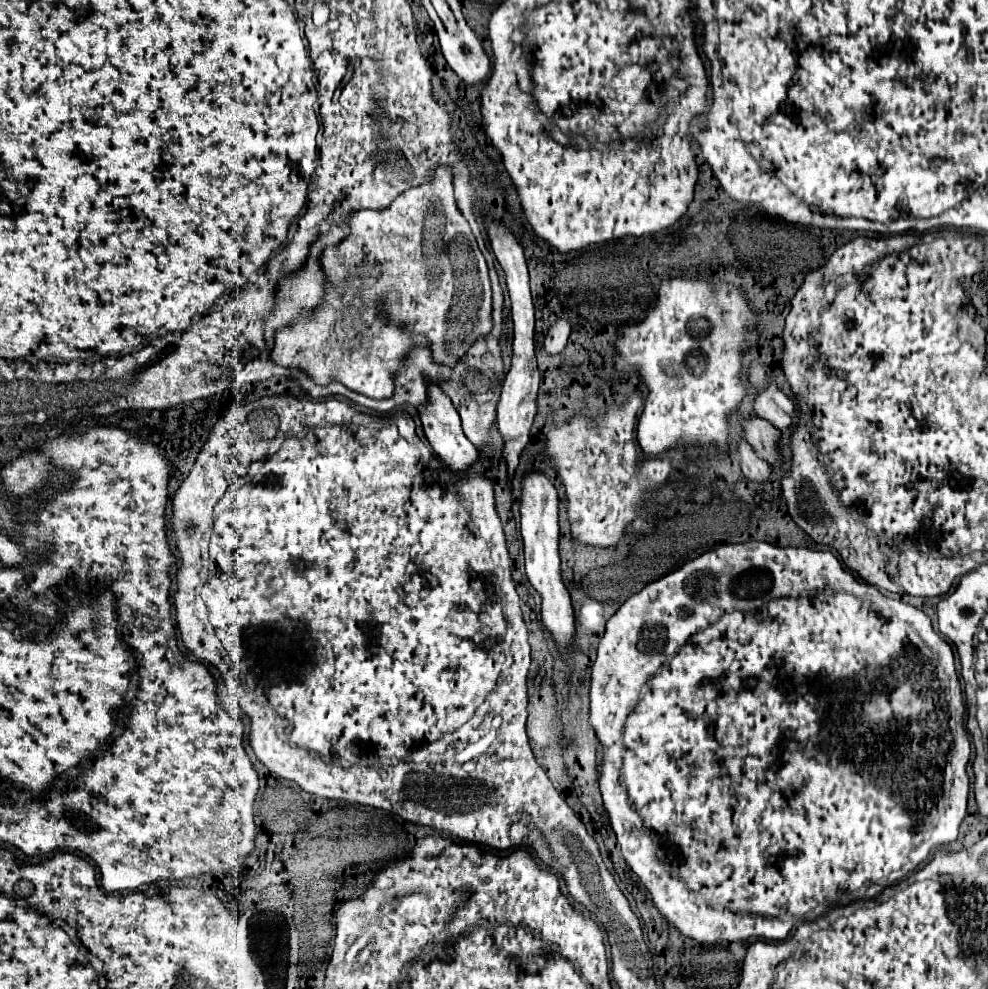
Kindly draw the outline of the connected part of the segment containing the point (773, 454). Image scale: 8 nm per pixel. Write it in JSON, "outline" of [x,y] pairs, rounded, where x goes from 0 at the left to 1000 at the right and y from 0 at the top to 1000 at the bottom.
{"outline":[[[760,421],[760,423],[752,425],[752,433],[754,433],[756,447],[762,451],[762,455],[766,457],[768,463],[772,463],[778,469],[790,467],[786,453],[784,453],[788,435],[782,433],[782,429],[778,429],[776,425],[770,425],[768,421]]]}

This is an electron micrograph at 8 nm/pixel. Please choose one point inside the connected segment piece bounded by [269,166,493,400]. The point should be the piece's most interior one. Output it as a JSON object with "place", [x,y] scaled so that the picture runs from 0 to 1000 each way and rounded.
{"place":[405,256]}

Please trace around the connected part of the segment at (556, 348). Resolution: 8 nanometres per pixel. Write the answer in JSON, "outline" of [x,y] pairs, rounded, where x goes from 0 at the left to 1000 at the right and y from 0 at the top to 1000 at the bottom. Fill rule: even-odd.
{"outline":[[[564,322],[558,330],[556,330],[556,336],[550,344],[550,350],[556,358],[566,358],[572,348],[574,348],[574,342],[578,338],[578,326],[572,324],[572,322]]]}

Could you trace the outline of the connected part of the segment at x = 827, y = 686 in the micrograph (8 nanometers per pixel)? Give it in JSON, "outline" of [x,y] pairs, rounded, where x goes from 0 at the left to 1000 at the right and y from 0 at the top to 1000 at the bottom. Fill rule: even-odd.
{"outline":[[[752,548],[752,550],[734,550],[734,552],[726,552],[714,560],[710,560],[707,564],[695,568],[691,574],[655,590],[649,599],[641,601],[629,615],[627,619],[622,619],[616,629],[614,629],[614,637],[606,649],[604,655],[604,667],[600,671],[598,677],[598,720],[596,720],[596,730],[602,738],[604,748],[610,752],[610,756],[618,756],[620,752],[624,752],[624,744],[629,744],[629,766],[624,766],[622,770],[610,770],[608,777],[608,785],[606,785],[606,795],[608,795],[608,803],[610,803],[610,813],[612,819],[616,823],[620,841],[624,843],[624,851],[629,855],[631,868],[633,872],[639,876],[639,880],[647,886],[649,894],[659,902],[661,914],[663,918],[673,926],[673,930],[685,938],[691,946],[701,948],[705,952],[718,954],[718,952],[726,952],[726,950],[734,950],[734,952],[746,952],[746,950],[756,950],[760,946],[764,948],[776,948],[776,950],[795,950],[799,946],[801,940],[806,938],[810,933],[816,930],[827,930],[829,926],[835,926],[841,918],[855,917],[868,909],[881,909],[890,905],[897,897],[902,896],[917,887],[920,882],[924,882],[928,878],[928,874],[932,874],[942,859],[950,859],[954,855],[959,855],[961,851],[969,849],[971,843],[971,835],[979,823],[979,805],[981,805],[981,785],[979,785],[979,770],[983,766],[983,742],[977,734],[977,710],[975,710],[975,700],[973,700],[973,692],[967,679],[967,663],[963,653],[944,637],[942,627],[926,613],[920,613],[912,607],[900,605],[896,601],[892,601],[886,593],[880,593],[878,588],[869,586],[863,578],[855,576],[847,564],[841,558],[831,558],[831,556],[819,556],[819,554],[790,554],[790,552],[782,552],[776,548]],[[914,692],[920,692],[920,702],[914,702],[912,708],[908,708],[906,700],[910,700],[910,696]],[[685,849],[699,849],[703,851],[703,868],[695,868],[693,878],[687,876],[687,866],[685,866]]]}

